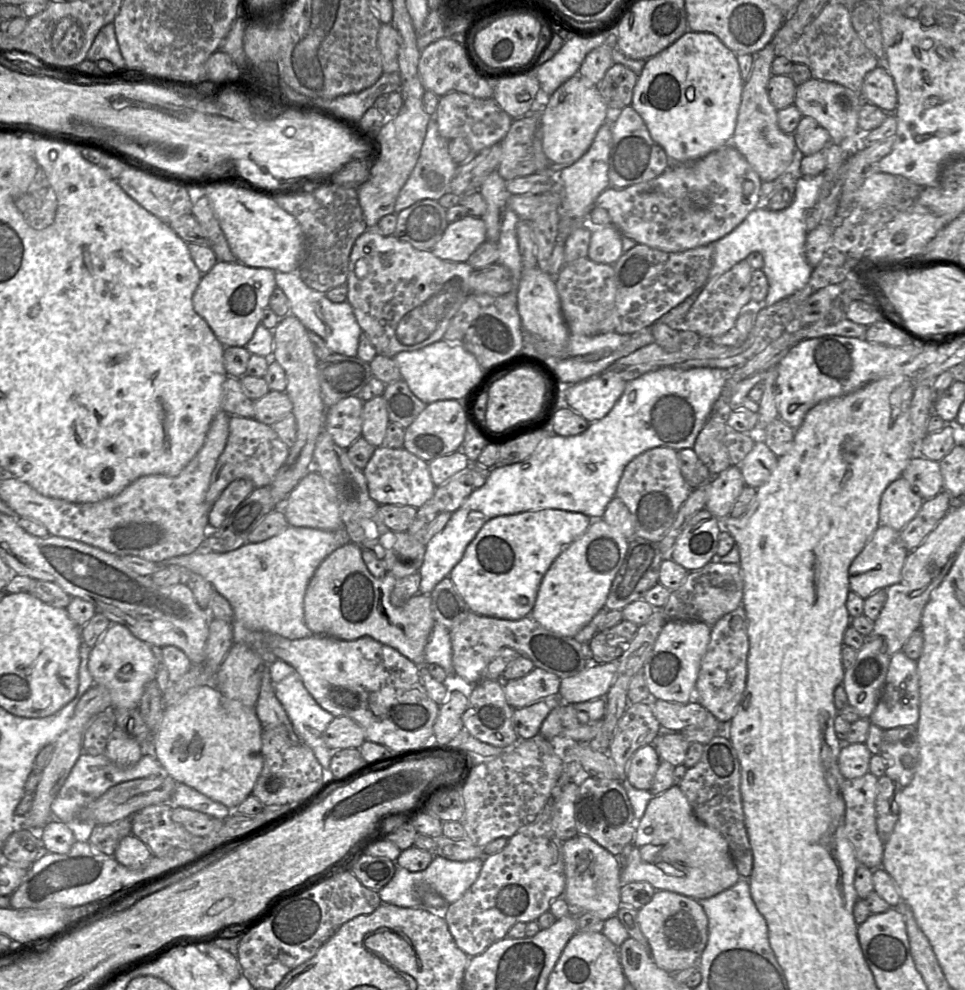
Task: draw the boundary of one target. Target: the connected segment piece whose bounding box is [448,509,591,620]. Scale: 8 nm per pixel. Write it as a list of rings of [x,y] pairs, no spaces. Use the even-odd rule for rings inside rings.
[[[559,509],[527,511],[494,517],[481,527],[448,578],[472,613],[504,620],[528,617],[534,607],[542,578],[552,562],[582,536],[590,524],[591,519],[582,513]]]

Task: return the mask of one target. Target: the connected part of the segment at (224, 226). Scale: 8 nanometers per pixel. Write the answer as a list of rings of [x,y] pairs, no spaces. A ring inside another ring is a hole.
[[[212,179],[200,184],[205,188],[212,210],[236,260],[254,268],[270,268],[275,272],[297,271],[303,259],[304,234],[298,221],[277,202],[252,186],[239,180]]]

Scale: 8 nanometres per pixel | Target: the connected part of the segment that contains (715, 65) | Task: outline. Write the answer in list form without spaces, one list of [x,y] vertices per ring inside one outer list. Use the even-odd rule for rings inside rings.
[[[687,30],[666,49],[645,60],[633,89],[630,106],[643,119],[651,138],[663,148],[673,164],[694,163],[730,144],[736,128],[744,83],[737,55],[716,35]]]

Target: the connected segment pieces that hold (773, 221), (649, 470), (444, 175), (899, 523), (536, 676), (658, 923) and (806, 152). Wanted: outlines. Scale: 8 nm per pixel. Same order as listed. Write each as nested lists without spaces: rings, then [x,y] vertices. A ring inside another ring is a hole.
[[[823,173],[817,176],[801,176],[796,184],[793,202],[788,208],[771,211],[766,207],[757,207],[732,232],[714,242],[713,264],[709,280],[729,271],[752,252],[759,252],[764,259],[761,270],[767,277],[769,289],[763,303],[754,306],[771,306],[804,288],[813,271],[805,254],[808,233],[805,213],[816,205],[824,178]]]
[[[656,447],[636,456],[625,467],[616,490],[619,498],[628,508],[635,537],[658,543],[672,526],[682,504],[692,492],[692,487],[681,474],[677,451],[669,447]]]
[[[431,117],[417,163],[397,196],[395,214],[420,200],[438,201],[446,193],[451,193],[450,182],[459,165],[454,162],[449,153],[449,142],[450,140],[440,134],[435,117]]]
[[[902,476],[884,490],[879,506],[879,524],[900,532],[918,513],[924,500]]]
[[[534,667],[527,675],[511,681],[502,681],[502,685],[507,703],[517,709],[558,695],[560,681],[556,675]]]
[[[656,890],[652,899],[638,910],[640,929],[648,941],[656,965],[668,973],[697,966],[708,940],[708,918],[700,903],[691,897]]]
[[[803,116],[794,134],[800,156],[809,156],[824,150],[830,143],[829,132],[811,117]]]

